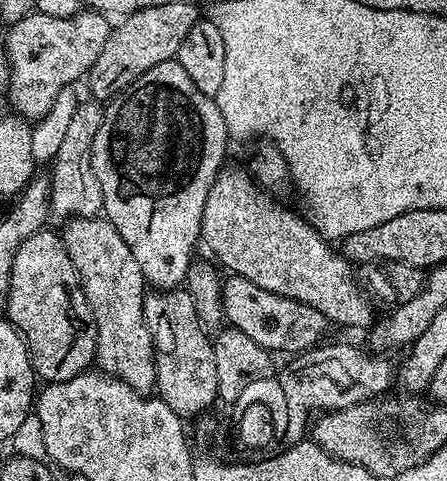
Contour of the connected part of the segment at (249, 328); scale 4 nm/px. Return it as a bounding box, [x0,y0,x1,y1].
[222,275,329,354]

